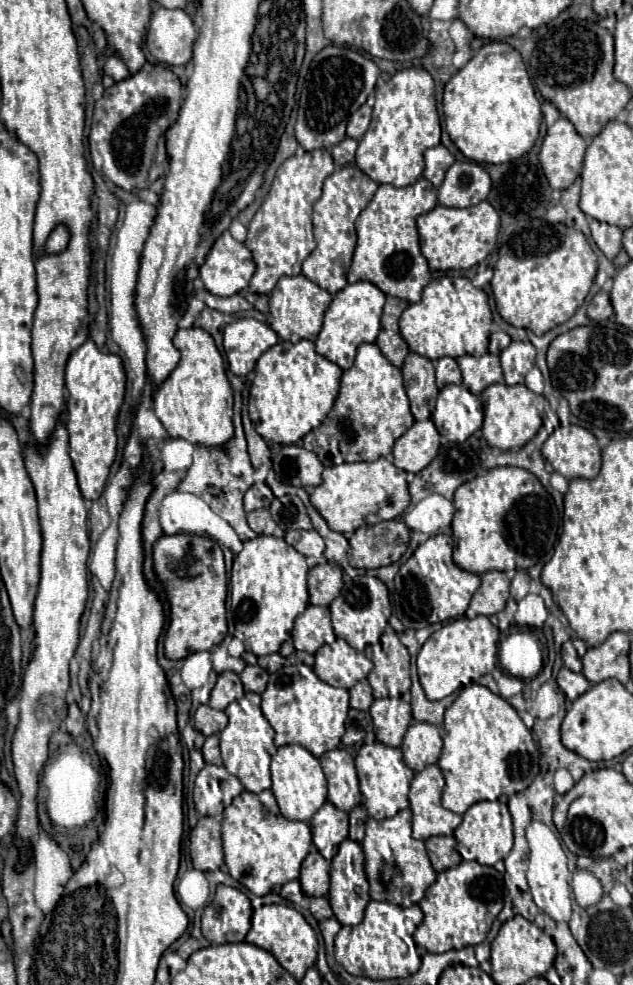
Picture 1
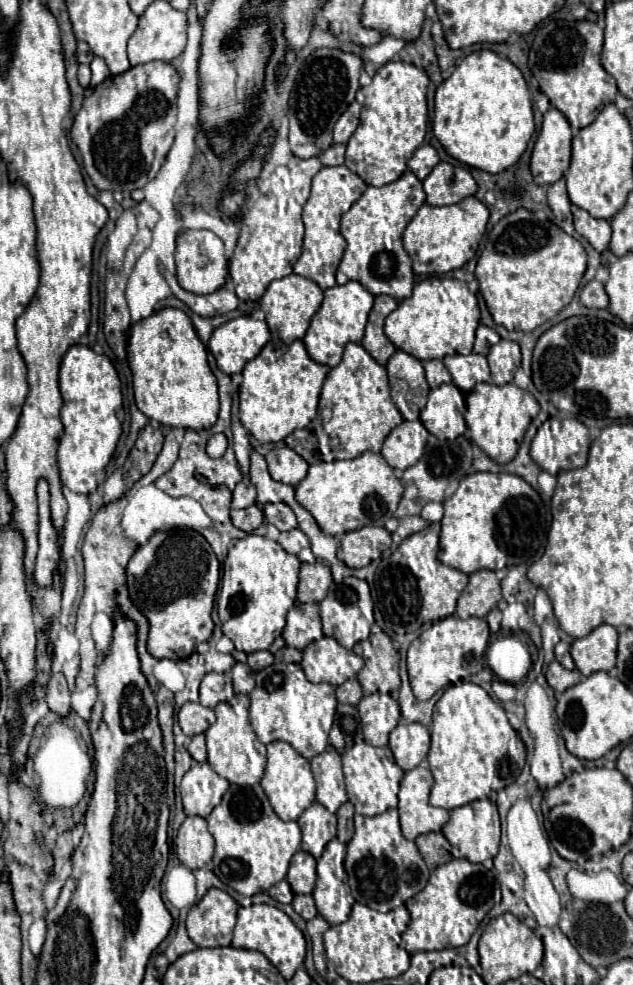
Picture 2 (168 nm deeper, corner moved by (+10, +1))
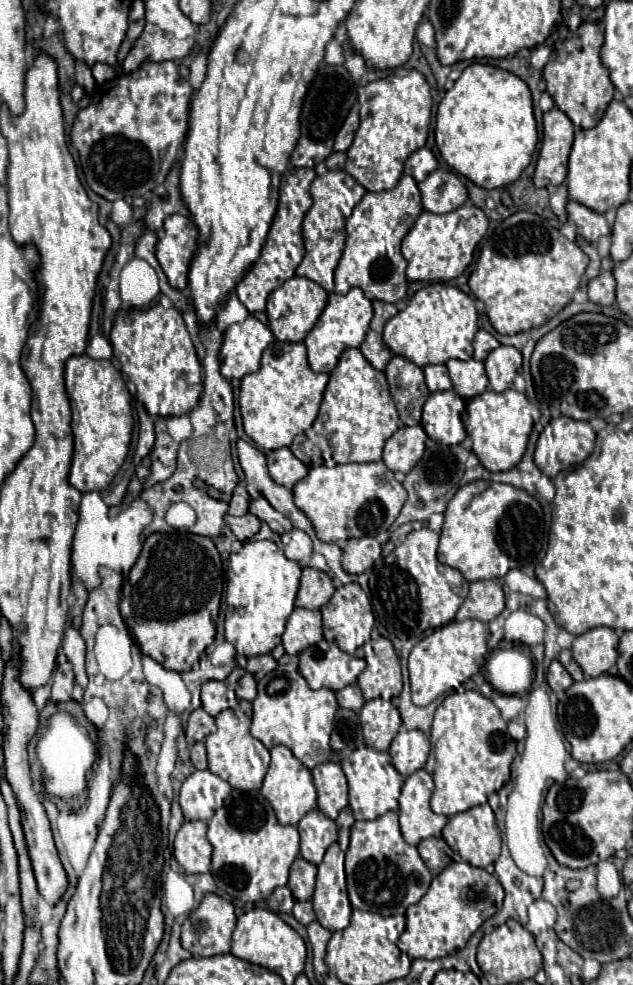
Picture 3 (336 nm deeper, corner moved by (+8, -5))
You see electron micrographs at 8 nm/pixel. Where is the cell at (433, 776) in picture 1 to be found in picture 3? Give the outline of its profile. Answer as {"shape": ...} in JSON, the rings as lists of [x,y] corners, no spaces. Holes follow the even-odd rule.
{"shape":[[[425,770],[405,778],[401,796],[399,796],[399,824],[401,834],[407,844],[417,846],[423,838],[441,836],[447,816],[435,814],[429,808],[429,798],[433,792],[433,778]]]}

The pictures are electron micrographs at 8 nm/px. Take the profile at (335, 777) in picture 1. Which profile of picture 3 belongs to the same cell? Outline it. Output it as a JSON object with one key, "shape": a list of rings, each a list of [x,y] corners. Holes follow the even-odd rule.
{"shape":[[[323,762],[313,772],[313,782],[317,788],[317,808],[329,816],[337,818],[337,814],[347,806],[347,780],[339,764]]]}

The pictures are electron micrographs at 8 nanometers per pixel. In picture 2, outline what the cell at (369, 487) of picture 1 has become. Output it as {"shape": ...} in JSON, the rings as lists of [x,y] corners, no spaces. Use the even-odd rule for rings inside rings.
{"shape":[[[367,452],[353,460],[317,462],[309,466],[309,474],[295,488],[295,500],[307,508],[317,520],[319,528],[331,536],[343,536],[345,532],[363,526],[383,526],[389,520],[401,500],[403,486],[395,478],[393,468],[381,454]]]}

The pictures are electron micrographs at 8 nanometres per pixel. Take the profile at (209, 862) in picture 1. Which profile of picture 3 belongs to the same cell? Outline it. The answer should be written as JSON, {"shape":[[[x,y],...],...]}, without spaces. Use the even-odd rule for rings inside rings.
{"shape":[[[183,822],[179,828],[175,842],[173,842],[173,856],[179,862],[179,866],[185,870],[185,874],[201,874],[209,872],[211,868],[211,844],[207,840],[207,824],[205,822]]]}

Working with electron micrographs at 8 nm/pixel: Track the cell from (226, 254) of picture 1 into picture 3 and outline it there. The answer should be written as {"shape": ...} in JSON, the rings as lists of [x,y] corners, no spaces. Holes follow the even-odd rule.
{"shape":[[[171,214],[165,218],[163,236],[155,244],[157,260],[169,280],[177,290],[187,288],[189,260],[197,250],[197,228],[185,214]]]}

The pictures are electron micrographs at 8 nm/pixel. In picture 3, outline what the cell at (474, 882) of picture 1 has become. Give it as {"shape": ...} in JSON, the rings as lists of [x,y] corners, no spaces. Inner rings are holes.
{"shape":[[[451,862],[441,874],[437,874],[427,894],[413,906],[407,908],[407,926],[399,936],[397,946],[411,960],[415,958],[443,958],[461,950],[471,934],[497,912],[503,896],[501,884],[483,868],[475,868],[467,862]]]}

